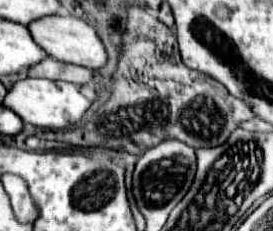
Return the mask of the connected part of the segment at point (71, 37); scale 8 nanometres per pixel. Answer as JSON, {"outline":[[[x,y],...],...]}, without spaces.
{"outline":[[[45,16],[35,20],[33,24],[29,24],[31,36],[33,40],[45,48],[45,52],[49,52],[51,58],[59,60],[59,62],[69,62],[69,64],[79,64],[79,66],[87,66],[91,70],[99,70],[107,64],[107,50],[99,38],[99,34],[95,32],[95,28],[91,24],[87,24],[85,20],[77,18],[77,16]]]}

